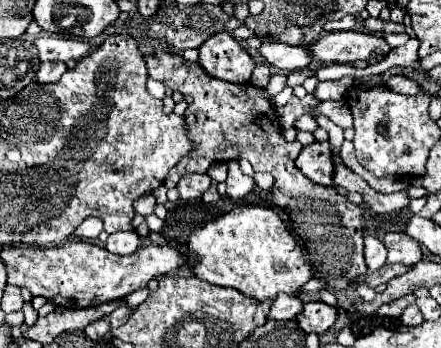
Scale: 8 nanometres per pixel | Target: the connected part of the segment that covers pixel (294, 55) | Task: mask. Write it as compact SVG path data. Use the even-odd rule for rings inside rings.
M263 43L259 53L267 59L269 65L281 73L301 71L313 61L313 53L303 45L285 45L285 43Z

